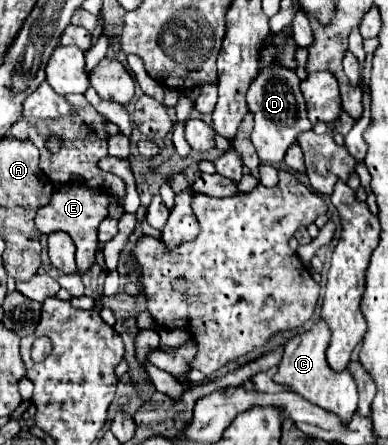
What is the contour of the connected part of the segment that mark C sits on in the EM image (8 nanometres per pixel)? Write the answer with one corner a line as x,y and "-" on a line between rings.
319,321
311,331
305,331
301,335
293,337
285,345
283,359
279,363
279,371
275,373
273,381
289,387
293,393
301,395
309,403
313,403
329,413
339,415
339,419
343,423
347,423
347,421
351,421
353,413
357,411
357,385
347,369
337,373
327,365
325,349
327,349
329,339
331,339
331,331
329,331
327,323
323,323
323,321

